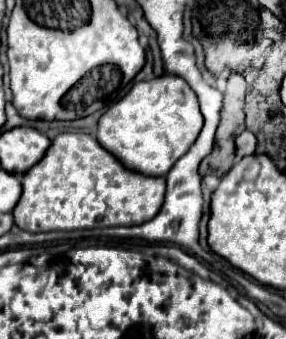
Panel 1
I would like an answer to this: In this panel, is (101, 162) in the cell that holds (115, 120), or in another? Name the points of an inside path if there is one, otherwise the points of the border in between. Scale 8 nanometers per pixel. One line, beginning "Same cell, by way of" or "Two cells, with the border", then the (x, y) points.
Two cells, with the border (95, 137), (99, 145), (106, 149), (108, 154), (116, 157), (123, 164), (123, 167), (126, 167), (129, 171), (150, 176), (165, 176)

